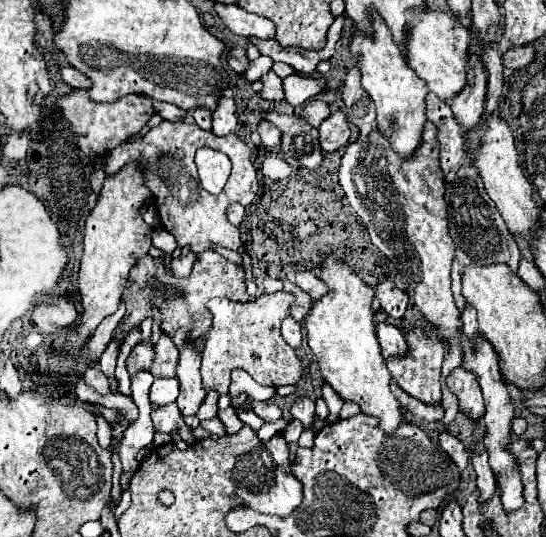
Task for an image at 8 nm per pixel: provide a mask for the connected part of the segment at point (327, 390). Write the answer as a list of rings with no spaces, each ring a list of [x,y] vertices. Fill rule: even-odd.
[[[323,383],[321,385],[321,399],[327,403],[327,407],[329,407],[329,417],[327,417],[327,423],[333,423],[333,421],[337,421],[339,419],[339,411],[341,411],[341,407],[343,407],[343,399],[331,389],[331,385],[327,385],[327,383]]]

